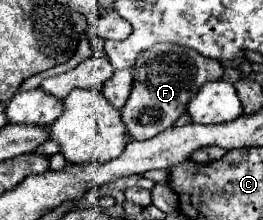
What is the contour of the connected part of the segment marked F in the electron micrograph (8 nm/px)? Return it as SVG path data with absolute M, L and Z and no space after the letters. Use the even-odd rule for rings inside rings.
M154 44L146 48L136 64L132 66L132 92L120 110L122 122L128 130L128 138L134 140L148 140L156 134L174 126L174 122L186 112L188 102L196 96L196 92L210 80L220 80L224 68L218 60L208 60L200 56L200 52L192 48L184 48L180 44Z

